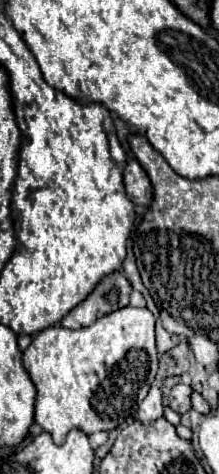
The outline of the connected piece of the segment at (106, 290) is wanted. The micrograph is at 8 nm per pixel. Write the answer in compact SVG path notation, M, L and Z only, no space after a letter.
M117 271L117 273L107 275L83 303L79 303L75 309L69 311L69 315L63 317L61 327L67 327L67 329L89 327L99 317L111 311L117 311L121 307L127 307L129 305L129 287L131 285L123 273Z

